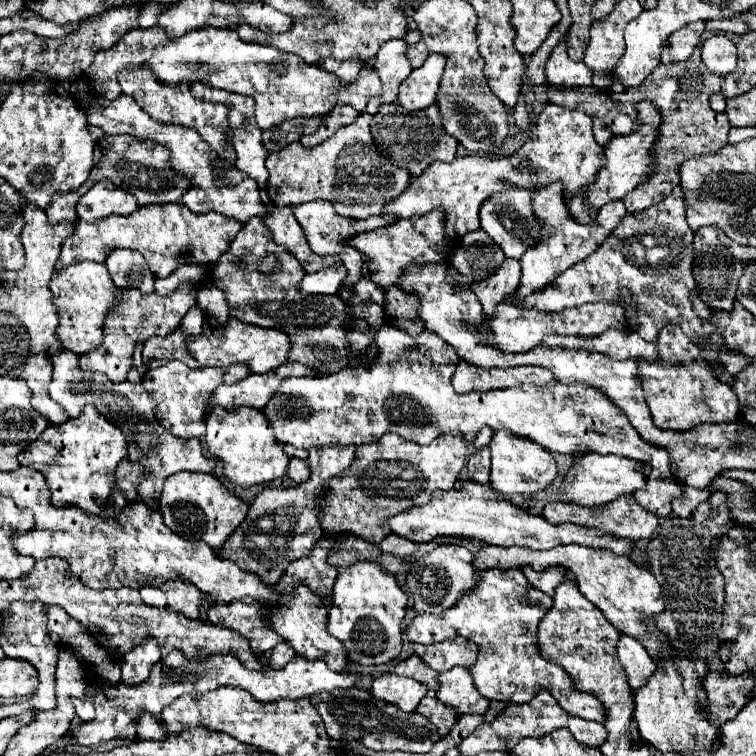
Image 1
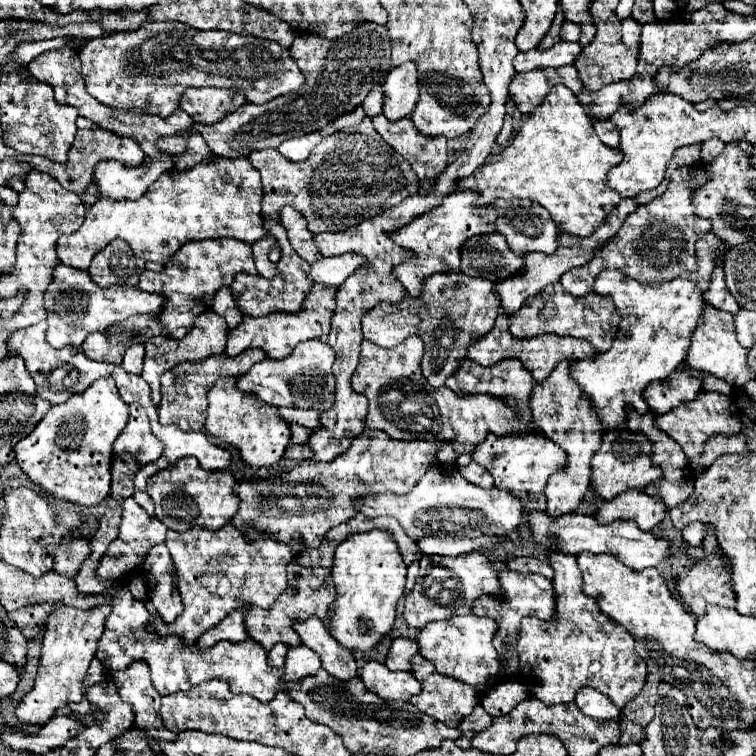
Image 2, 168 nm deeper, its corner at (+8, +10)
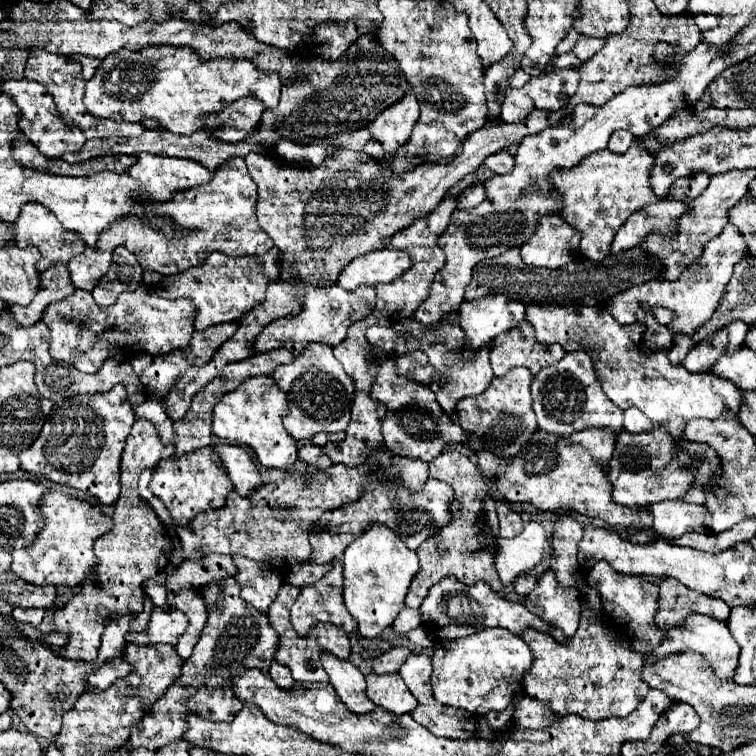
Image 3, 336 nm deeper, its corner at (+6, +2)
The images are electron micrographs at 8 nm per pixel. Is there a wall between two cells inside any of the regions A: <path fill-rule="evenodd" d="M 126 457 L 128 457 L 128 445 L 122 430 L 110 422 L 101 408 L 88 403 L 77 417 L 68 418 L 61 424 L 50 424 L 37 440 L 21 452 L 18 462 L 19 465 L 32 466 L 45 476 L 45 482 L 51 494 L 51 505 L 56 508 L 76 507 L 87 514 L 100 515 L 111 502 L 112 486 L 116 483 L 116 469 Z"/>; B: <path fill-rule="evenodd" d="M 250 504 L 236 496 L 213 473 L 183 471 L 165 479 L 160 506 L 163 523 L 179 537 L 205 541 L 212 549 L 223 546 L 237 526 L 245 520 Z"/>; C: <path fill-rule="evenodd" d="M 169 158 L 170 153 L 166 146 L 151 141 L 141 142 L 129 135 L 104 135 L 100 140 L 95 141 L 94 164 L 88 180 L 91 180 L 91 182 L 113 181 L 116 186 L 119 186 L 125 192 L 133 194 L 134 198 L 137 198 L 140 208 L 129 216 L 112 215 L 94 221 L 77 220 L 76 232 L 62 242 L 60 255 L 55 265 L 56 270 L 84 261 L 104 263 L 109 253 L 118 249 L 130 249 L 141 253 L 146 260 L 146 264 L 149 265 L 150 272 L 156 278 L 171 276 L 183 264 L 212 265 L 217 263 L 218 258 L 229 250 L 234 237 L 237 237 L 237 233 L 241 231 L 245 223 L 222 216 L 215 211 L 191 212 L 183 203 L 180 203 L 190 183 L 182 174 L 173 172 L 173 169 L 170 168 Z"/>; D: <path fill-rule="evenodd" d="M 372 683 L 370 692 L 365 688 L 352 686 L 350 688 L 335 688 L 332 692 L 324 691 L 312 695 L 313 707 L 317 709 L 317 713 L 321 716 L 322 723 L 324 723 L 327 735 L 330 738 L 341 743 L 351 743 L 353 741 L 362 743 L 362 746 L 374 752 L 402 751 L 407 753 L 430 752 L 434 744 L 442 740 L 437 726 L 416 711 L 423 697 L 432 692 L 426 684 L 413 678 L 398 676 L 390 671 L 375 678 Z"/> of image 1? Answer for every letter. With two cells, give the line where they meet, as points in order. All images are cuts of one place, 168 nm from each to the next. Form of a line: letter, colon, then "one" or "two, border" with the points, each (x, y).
A: one
B: one
C: two, border (179, 202), (152, 203), (139, 206)
D: two, border (370, 690), (378, 699), (393, 703), (402, 711), (415, 711)

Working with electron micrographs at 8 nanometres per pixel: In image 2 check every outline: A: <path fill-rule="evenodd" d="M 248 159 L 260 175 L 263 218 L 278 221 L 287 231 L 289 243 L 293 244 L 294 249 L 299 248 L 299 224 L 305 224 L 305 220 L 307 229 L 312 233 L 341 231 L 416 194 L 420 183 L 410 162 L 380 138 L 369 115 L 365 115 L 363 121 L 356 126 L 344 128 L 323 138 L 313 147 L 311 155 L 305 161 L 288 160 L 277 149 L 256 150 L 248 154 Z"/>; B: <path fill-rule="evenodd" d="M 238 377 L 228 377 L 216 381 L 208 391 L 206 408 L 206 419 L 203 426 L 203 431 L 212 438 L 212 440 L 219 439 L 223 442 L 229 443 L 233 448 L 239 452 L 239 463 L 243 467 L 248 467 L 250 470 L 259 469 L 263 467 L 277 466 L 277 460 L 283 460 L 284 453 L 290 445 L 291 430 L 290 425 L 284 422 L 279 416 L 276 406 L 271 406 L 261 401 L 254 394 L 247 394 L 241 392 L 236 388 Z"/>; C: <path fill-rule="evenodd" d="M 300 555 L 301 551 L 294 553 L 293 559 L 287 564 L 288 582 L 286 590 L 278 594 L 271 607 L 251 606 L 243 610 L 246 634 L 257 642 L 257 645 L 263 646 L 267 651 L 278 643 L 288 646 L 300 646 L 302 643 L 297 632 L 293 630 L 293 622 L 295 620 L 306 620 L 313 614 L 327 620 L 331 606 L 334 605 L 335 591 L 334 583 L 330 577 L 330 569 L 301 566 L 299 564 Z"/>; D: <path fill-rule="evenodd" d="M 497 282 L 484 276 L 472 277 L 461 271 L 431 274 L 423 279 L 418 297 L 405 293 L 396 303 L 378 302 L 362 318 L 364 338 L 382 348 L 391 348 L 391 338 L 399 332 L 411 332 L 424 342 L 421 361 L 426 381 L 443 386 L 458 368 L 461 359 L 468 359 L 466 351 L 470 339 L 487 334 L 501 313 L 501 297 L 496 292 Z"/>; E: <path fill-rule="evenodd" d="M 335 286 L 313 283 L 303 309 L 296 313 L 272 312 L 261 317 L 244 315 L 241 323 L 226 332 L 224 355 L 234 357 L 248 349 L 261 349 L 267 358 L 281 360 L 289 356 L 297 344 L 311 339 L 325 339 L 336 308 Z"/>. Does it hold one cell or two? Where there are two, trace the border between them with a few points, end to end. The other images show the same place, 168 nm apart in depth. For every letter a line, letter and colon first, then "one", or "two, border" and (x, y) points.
A: two, border (305, 219), (298, 210), (286, 204), (278, 212), (278, 220)
B: one
C: one
D: one
E: one

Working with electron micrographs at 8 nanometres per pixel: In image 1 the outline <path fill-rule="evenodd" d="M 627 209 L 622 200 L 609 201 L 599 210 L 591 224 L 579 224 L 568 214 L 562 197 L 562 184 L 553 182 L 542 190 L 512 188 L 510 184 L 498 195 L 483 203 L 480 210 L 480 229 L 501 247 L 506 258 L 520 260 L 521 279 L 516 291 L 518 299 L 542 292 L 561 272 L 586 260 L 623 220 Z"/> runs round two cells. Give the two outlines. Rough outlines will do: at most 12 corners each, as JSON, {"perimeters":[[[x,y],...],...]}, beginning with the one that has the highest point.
{"perimeters":[[[560,182],[532,191],[540,241],[520,259],[518,299],[586,260],[627,214],[602,206],[591,224],[568,214]],[[510,184],[483,203],[480,229],[506,258],[540,241],[532,191]]]}

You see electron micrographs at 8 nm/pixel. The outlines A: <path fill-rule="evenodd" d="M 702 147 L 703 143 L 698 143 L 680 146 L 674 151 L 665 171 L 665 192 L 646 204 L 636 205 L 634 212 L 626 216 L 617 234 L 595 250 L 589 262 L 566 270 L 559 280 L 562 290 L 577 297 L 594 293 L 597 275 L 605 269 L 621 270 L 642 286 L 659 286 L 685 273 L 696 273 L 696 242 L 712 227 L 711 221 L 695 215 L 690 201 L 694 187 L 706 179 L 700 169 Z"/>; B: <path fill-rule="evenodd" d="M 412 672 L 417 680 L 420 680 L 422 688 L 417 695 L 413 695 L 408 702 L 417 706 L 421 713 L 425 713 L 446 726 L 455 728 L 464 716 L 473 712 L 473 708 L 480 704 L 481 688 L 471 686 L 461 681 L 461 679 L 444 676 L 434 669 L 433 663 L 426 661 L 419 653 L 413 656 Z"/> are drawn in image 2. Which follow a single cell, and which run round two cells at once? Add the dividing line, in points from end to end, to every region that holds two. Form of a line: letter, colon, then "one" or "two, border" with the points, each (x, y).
A: two, border (699, 164), (677, 167), (667, 180)
B: one

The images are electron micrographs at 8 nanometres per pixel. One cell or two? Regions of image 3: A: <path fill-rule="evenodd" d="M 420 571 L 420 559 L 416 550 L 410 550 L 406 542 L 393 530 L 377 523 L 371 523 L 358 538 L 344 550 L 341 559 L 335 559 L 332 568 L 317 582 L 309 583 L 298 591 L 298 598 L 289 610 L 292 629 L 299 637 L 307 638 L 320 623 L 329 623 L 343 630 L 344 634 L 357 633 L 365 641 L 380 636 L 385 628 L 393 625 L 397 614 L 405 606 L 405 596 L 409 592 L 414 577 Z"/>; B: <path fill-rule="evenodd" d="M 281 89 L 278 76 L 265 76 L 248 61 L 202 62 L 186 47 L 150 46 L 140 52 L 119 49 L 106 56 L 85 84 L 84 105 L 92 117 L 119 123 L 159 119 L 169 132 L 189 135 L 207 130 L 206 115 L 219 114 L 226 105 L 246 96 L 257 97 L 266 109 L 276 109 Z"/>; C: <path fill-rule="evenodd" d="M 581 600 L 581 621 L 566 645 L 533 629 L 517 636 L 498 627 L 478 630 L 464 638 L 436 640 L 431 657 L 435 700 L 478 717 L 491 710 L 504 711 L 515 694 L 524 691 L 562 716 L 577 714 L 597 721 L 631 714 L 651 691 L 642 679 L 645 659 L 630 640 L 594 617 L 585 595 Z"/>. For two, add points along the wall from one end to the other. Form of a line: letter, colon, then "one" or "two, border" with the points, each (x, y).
A: two, border (341, 559), (343, 566), (343, 603), (356, 619), (357, 633)
B: one
C: two, border (521, 636), (532, 652), (532, 661), (528, 671), (522, 677), (522, 690)

